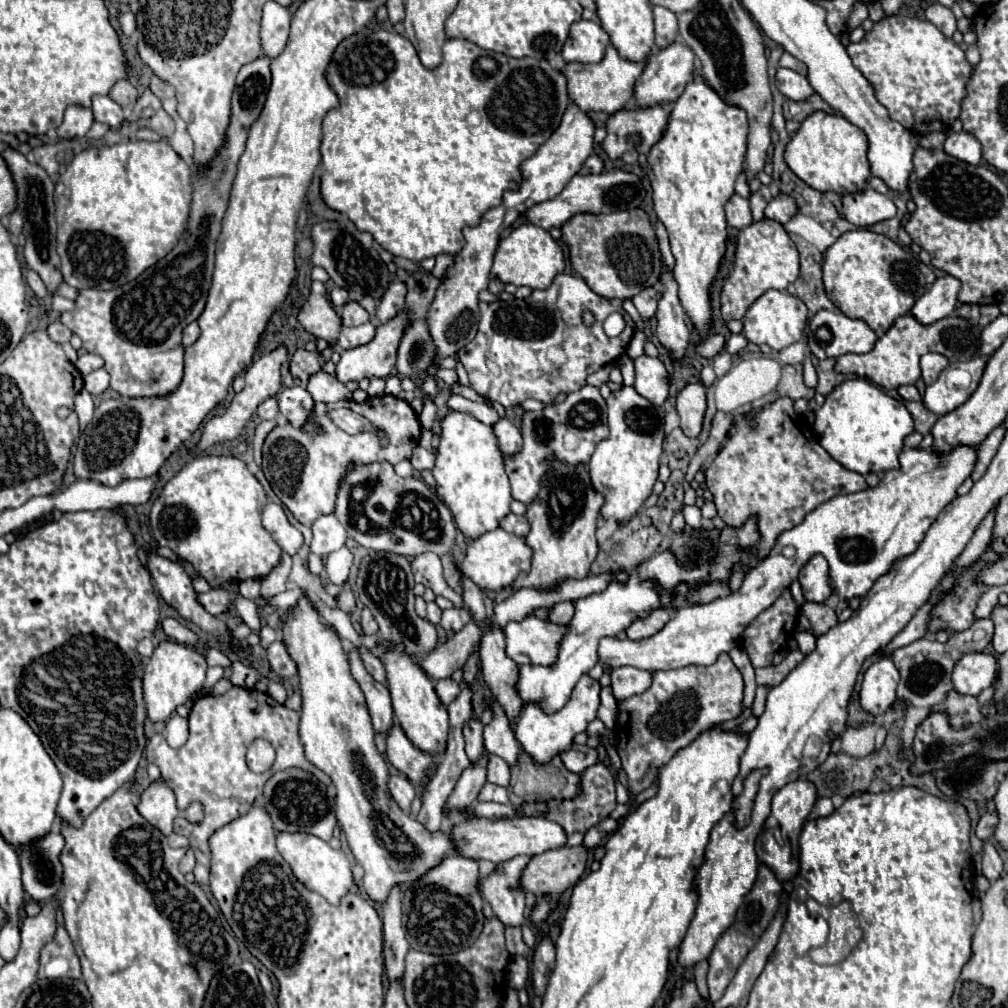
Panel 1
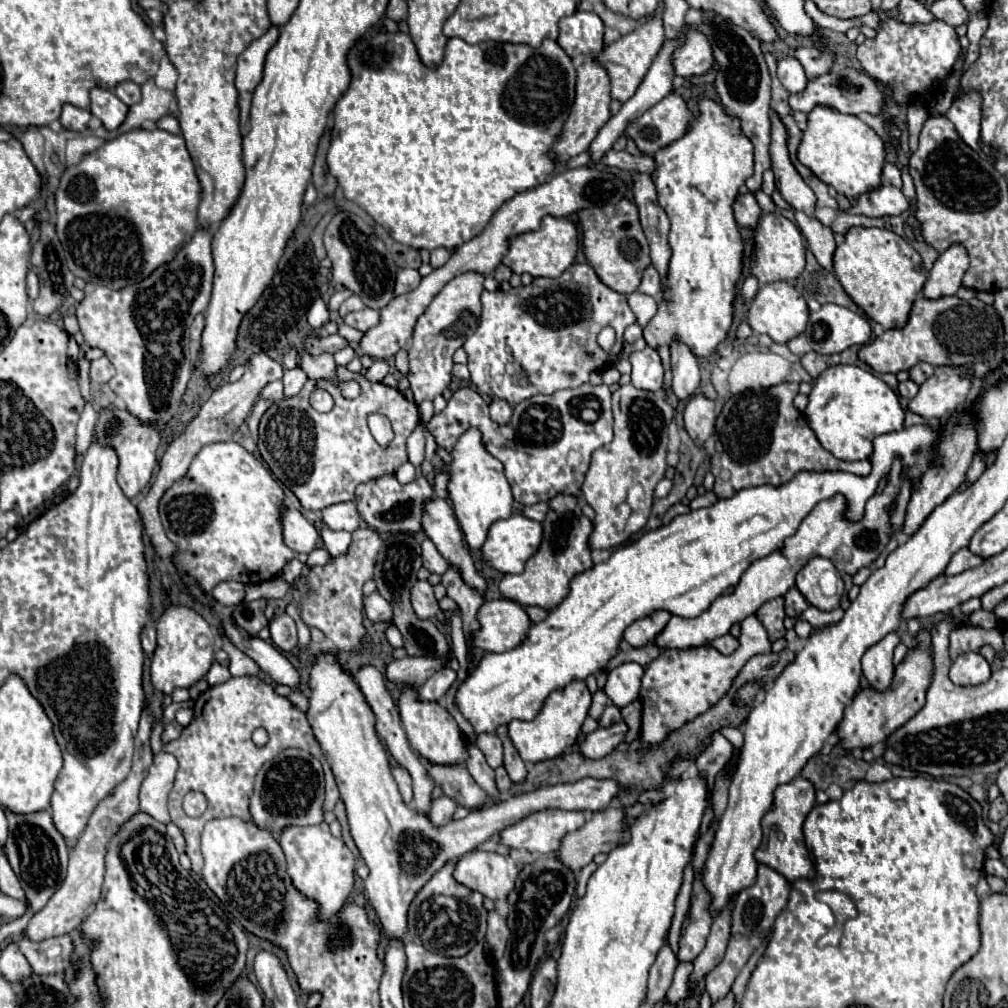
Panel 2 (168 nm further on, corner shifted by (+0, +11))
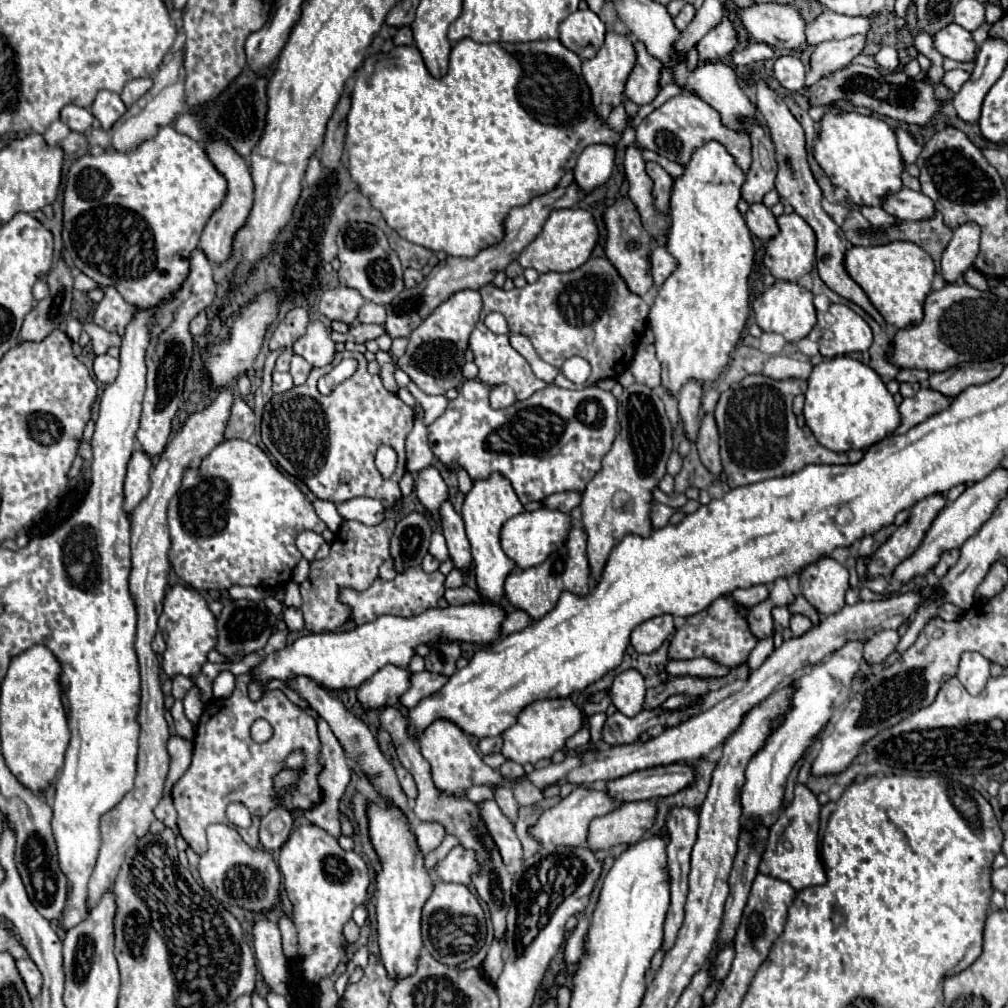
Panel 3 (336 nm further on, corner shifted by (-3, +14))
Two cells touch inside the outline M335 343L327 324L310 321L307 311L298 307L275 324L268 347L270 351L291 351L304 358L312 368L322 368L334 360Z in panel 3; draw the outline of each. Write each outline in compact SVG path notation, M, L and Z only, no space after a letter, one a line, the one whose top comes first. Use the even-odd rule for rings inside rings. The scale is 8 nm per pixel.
M298 307L290 310L286 317L273 328L268 342L270 351L291 351L295 342L305 335L309 323L310 319L304 308Z
M310 321L305 335L295 342L291 352L304 358L312 368L322 368L329 366L334 360L337 353L335 343L327 324Z

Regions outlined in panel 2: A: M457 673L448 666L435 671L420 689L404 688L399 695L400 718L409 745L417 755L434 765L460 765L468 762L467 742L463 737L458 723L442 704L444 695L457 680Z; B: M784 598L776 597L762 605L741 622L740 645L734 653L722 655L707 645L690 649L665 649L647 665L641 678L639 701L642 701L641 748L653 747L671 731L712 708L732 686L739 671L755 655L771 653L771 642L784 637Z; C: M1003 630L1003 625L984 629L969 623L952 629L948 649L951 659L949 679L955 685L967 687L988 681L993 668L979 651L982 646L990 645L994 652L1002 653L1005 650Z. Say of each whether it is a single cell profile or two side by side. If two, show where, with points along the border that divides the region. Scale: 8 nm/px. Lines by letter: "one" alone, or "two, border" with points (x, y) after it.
A: two, border (417, 690), (416, 697), (420, 701), (438, 701), (441, 703)
B: two, border (755, 613), (755, 616), (763, 624), (770, 642)
C: two, border (978, 652), (964, 652), (951, 662)

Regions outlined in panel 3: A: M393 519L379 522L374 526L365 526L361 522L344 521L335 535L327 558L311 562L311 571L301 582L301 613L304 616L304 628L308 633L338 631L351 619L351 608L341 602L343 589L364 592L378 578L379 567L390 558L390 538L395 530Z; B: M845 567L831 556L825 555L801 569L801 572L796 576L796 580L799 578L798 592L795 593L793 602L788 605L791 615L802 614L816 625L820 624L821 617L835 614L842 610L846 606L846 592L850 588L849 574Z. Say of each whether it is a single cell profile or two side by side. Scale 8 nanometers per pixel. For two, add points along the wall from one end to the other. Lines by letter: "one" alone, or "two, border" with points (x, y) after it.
A: one
B: two, border (799, 591), (809, 604), (821, 616)

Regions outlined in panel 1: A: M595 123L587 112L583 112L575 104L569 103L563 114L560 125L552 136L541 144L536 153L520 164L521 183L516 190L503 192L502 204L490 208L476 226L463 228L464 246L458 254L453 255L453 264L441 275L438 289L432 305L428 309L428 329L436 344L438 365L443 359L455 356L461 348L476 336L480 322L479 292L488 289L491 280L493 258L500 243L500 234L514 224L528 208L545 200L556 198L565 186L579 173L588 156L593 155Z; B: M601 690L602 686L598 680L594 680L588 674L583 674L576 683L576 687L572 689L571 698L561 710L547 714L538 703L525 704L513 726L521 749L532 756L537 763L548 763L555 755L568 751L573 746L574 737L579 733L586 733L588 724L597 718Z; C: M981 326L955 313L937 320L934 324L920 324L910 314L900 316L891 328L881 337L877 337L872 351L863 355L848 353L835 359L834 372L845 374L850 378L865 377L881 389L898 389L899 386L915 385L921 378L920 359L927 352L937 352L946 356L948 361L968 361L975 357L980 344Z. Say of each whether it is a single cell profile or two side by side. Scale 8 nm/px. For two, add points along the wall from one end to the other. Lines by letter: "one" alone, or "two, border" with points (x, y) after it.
A: one
B: one
C: one

